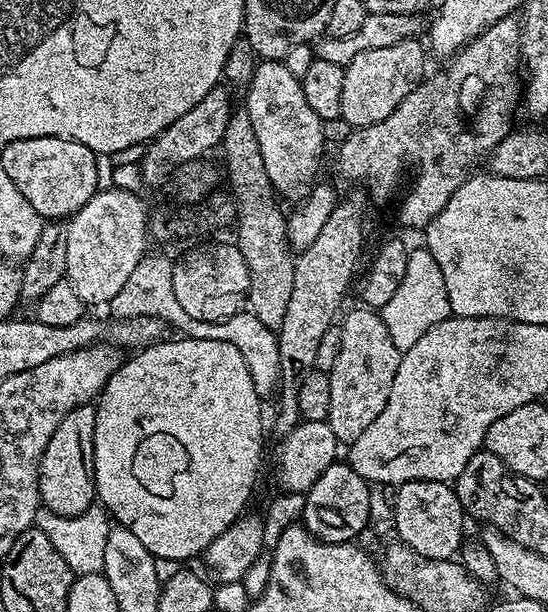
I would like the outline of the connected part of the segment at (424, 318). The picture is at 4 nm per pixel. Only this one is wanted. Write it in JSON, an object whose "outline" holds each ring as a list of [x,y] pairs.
{"outline":[[[426,246],[412,250],[409,254],[409,265],[405,265],[405,277],[389,300],[389,305],[381,309],[385,329],[389,329],[389,337],[393,337],[393,345],[397,345],[399,352],[413,349],[417,341],[433,325],[452,318],[451,306],[449,305],[449,293],[445,293],[445,277],[441,277],[441,269],[437,261],[433,261],[433,253],[427,251]]]}

